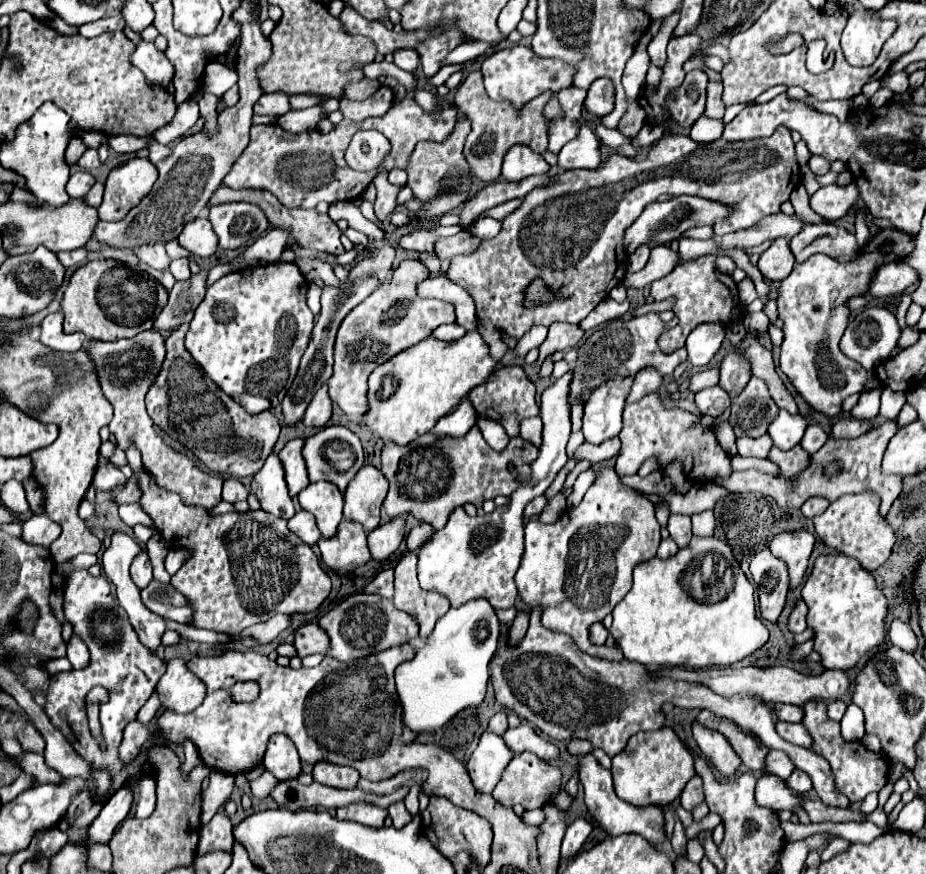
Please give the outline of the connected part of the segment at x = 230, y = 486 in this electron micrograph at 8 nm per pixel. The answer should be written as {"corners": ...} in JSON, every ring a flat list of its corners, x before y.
{"corners":[[227,478,223,484,223,500,225,502,239,502,249,496,249,490,237,480,237,478]]}

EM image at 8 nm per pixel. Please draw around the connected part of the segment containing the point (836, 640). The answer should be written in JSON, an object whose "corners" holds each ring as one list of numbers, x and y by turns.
{"corners":[[845,554,819,556,801,590,809,608,807,626,813,630,813,650,821,654,821,666,827,670,851,670,857,662,881,646,887,638,885,616,887,598,871,572]]}

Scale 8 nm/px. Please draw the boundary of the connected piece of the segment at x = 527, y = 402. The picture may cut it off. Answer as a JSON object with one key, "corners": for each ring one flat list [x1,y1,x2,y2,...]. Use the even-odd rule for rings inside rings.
{"corners":[[521,366,499,368,487,384,477,386,471,392,471,396,467,396,467,398,477,412,477,418,497,420,499,424,503,424,503,428,507,430,507,434,511,438,519,436,519,426,521,426,523,418,539,416,539,404,535,400,535,384,529,380,529,376,525,374,525,370]]}

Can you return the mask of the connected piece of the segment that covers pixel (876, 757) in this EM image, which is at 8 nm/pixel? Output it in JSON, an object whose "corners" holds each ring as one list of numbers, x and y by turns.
{"corners":[[811,700,803,706,805,710,805,718,803,718,803,726,811,732,815,744,813,750,819,752,823,758,827,758,827,762,831,764,831,770,835,774,835,782,839,792,843,792,851,804,863,802,863,798,869,792,879,792,885,784,887,784,887,776,889,776,889,760,881,754,881,752,871,752,867,750,861,742,847,742,841,736,841,728,837,722,829,720,827,716,827,704,823,700]]}

